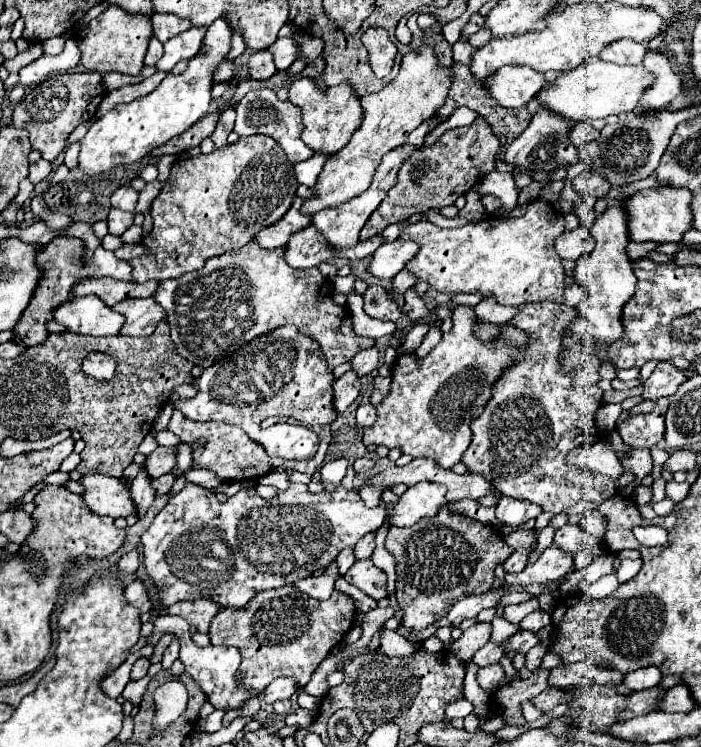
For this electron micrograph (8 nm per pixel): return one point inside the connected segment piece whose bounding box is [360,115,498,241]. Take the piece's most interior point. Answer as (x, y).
(436, 175)

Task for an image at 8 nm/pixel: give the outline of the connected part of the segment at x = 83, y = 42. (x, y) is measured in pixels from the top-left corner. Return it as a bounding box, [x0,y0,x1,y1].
[76,5,152,75]

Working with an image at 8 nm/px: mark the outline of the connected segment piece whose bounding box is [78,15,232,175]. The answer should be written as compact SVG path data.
M222 15L206 29L206 35L202 39L204 53L194 55L188 61L188 67L184 73L180 75L168 73L152 93L138 97L132 103L116 105L102 119L94 121L94 125L80 141L82 143L80 157L78 157L80 169L86 175L96 175L116 165L134 163L144 155L148 155L154 147L164 145L170 137L184 133L190 125L202 119L208 113L212 103L212 85L214 85L212 73L228 55L230 41L232 41L232 27L228 23L228 17Z

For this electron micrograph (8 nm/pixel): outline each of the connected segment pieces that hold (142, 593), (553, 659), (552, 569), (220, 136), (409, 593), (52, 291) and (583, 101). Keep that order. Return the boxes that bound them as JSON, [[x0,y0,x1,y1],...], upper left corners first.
[[126,579,152,613],[538,649,566,671],[502,547,574,587],[212,103,234,147],[386,507,510,633],[12,235,132,345],[534,57,654,121]]

